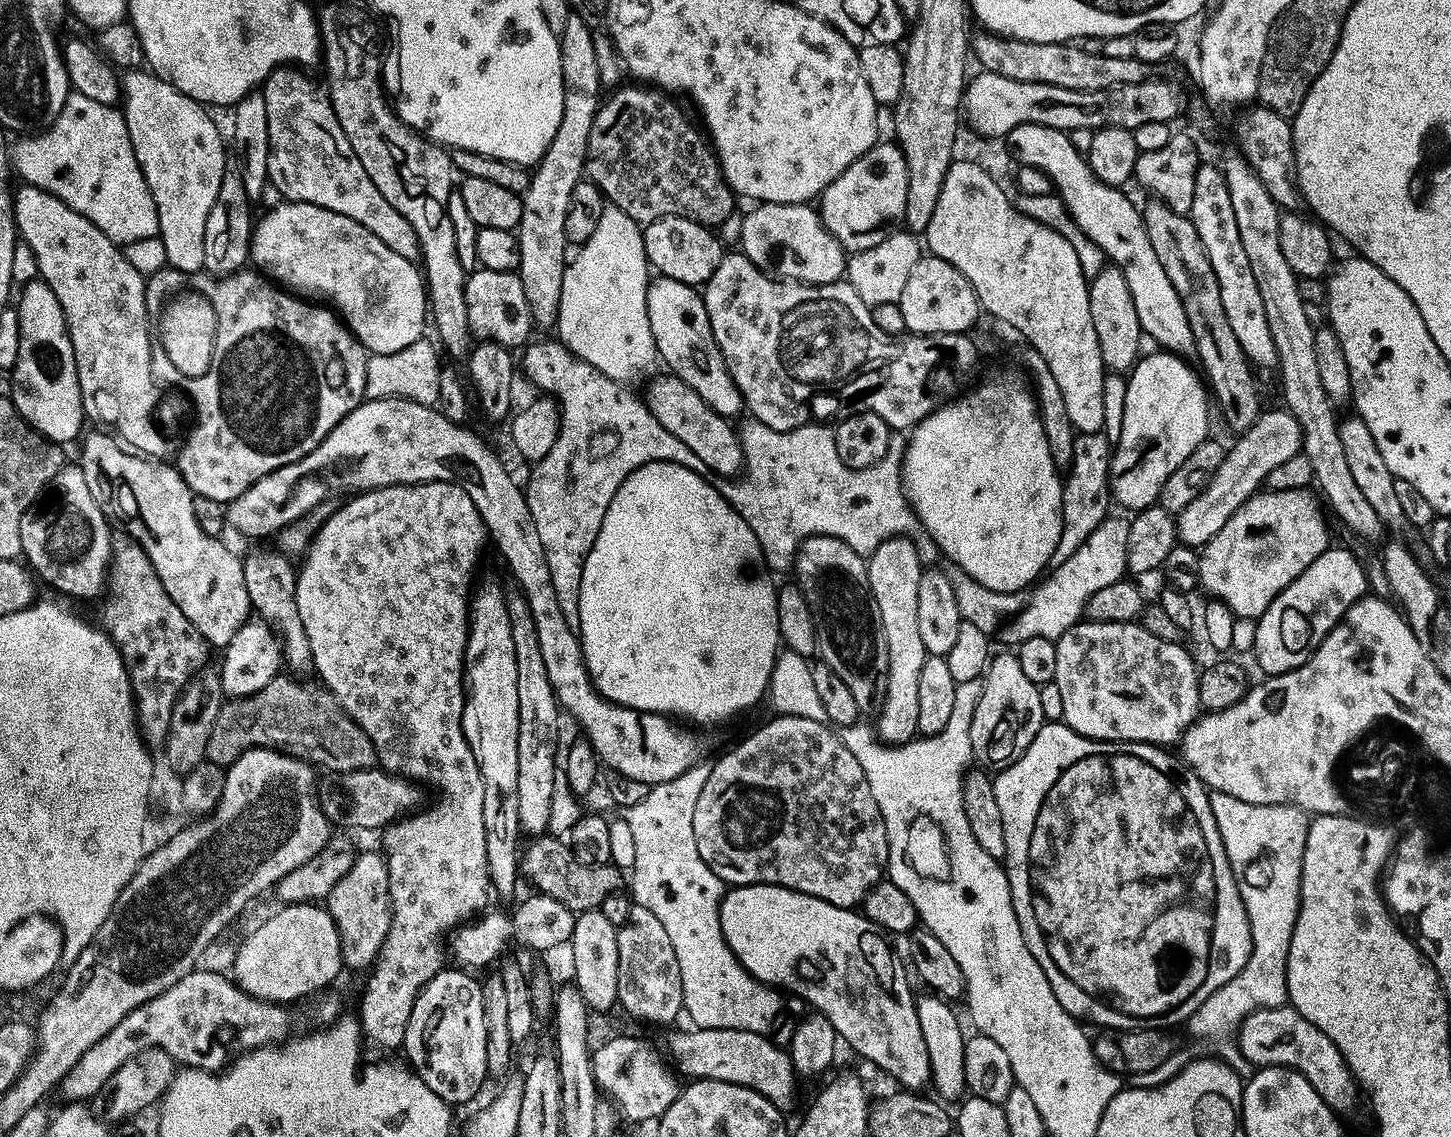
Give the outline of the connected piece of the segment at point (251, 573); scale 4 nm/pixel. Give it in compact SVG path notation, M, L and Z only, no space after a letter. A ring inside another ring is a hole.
M279 550L254 553L252 557L244 560L246 590L250 590L250 602L255 615L263 623L269 624L272 631L279 635L287 671L297 677L308 678L314 672L312 651L310 650L310 638L306 638L306 626L302 626L302 614L298 614L298 602L296 601L298 570L292 564L293 561Z

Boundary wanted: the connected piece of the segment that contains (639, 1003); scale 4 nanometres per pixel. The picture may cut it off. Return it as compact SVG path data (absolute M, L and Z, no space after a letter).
M633 907L626 926L617 934L619 1007L625 1008L640 1024L672 1024L684 1012L682 970L678 970L678 954L670 943L670 934L650 910Z

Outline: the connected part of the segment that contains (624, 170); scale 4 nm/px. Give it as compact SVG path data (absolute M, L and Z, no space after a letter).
M632 86L605 99L596 115L594 130L588 143L587 179L603 190L605 197L641 226L652 225L662 219L689 219L702 227L720 230L731 215L738 212L738 197L726 182L720 159L711 140L675 104L671 95L651 86Z

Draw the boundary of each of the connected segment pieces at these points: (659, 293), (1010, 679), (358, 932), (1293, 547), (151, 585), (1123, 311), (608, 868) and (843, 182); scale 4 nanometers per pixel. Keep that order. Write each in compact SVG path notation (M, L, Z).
M661 275L657 279L653 279L648 286L648 313L661 361L665 365L668 363L667 371L682 382L686 382L686 386L690 386L690 390L694 390L694 394L698 394L698 398L702 398L702 402L710 406L710 410L714 410L719 416L736 418L739 412L745 411L744 399L714 338L714 326L710 326L710 314L704 305L703 295L695 287L675 281L674 278Z
M1019 655L999 656L988 665L982 700L974 710L974 726L970 726L973 757L979 763L981 760L985 764L981 765L988 770L1003 770L1017 764L1046 723L1042 714L1041 685L1026 678Z
M379 851L360 852L354 866L329 894L326 907L338 926L345 969L371 969L380 957L392 925L392 899L387 859Z
M1264 490L1248 500L1246 506L1242 506L1242 510L1238 510L1238 514L1234 514L1234 518L1230 518L1230 522L1226 522L1226 526L1222 526L1222 534L1215 536L1200 552L1200 588L1203 591L1208 591L1210 594L1208 596L1213 601L1224 603L1241 621L1259 621L1260 617L1266 614L1266 610L1270 610L1270 606L1274 601L1298 578L1302 578L1302 574L1306 574L1306 570L1310 570L1310 566L1314 566L1314 562L1318 562L1318 558L1322 558L1332 546L1328 520L1324 517L1324 512L1320 509L1319 502L1311 494L1312 492L1308 490L1303 492L1269 492Z
M127 534L113 535L112 566L103 604L99 623L124 656L124 665L132 680L132 695L136 697L140 735L149 749L163 749L180 696L209 667L210 645L194 630L194 622L174 606L174 598L166 594L166 586L158 578L150 558Z
M1107 265L1103 271L1091 279L1089 288L1090 310L1094 319L1094 328L1098 333L1099 345L1102 346L1102 358L1105 367L1116 374L1126 374L1137 365L1141 357L1144 335L1138 312L1130 295L1129 283L1125 274L1116 265Z
M553 836L537 837L531 841L531 846L525 849L521 861L521 871L523 875L537 887L535 888L541 895L554 898L555 901L562 902L571 912L577 915L597 910L599 911L605 904L606 898L619 895L626 886L625 873L615 865L604 865L602 867L583 866L574 854L571 845L563 839Z
M881 142L871 148L842 178L830 185L818 201L818 211L826 230L842 245L845 253L874 250L904 224L910 194L910 174L899 143Z

